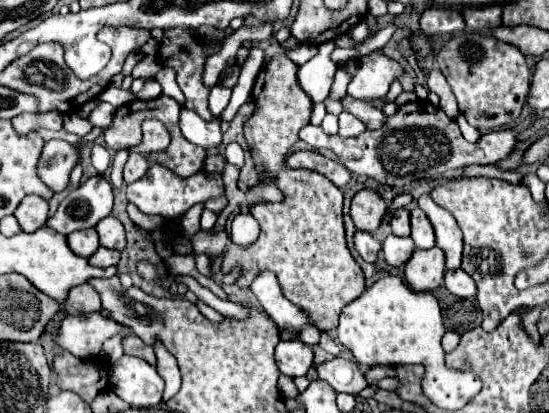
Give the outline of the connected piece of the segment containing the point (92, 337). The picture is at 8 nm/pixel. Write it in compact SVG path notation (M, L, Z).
M99 312L65 316L55 332L55 344L77 358L93 358L101 352L101 344L117 332L123 332L125 336L131 334L127 326L103 318Z

